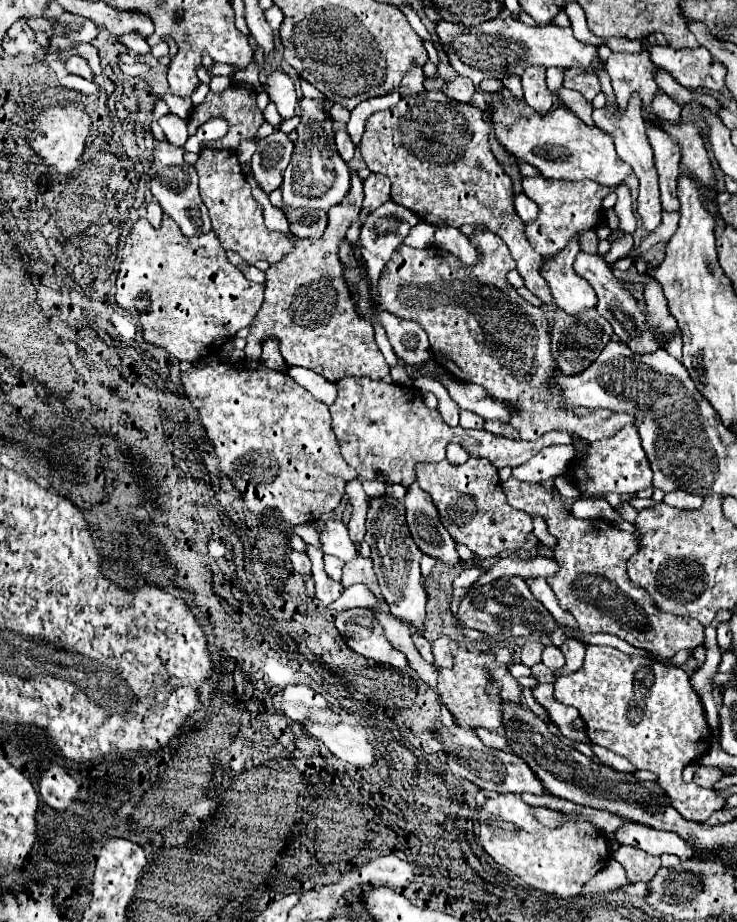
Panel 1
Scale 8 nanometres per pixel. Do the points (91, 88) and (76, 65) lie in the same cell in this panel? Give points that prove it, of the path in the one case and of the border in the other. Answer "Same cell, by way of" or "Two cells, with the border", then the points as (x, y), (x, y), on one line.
Two cells, with the border (68, 74), (78, 75), (87, 80), (93, 80)

